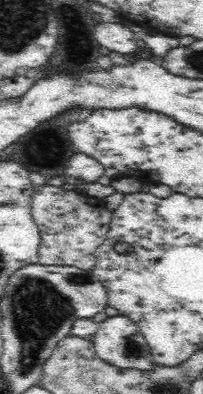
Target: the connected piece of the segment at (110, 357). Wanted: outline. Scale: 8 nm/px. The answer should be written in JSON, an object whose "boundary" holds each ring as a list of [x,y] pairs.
{"boundary":[[[122,314],[99,322],[89,340],[96,358],[109,366],[141,374],[155,370],[147,341],[132,320]]]}

